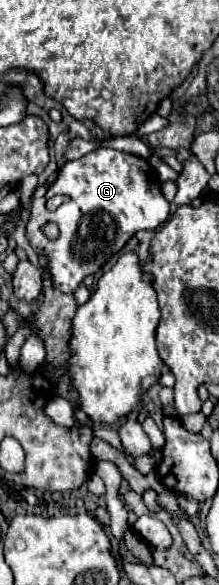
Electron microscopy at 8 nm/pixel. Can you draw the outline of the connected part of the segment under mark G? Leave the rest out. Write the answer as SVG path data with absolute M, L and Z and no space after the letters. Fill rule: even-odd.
M96 149L92 153L82 155L80 159L68 161L60 173L58 179L50 185L48 193L68 193L70 201L62 203L56 211L48 211L46 209L46 199L48 197L34 197L32 205L30 205L30 221L26 227L26 237L28 243L32 245L32 249L38 255L44 255L48 259L48 275L52 279L52 285L56 289L60 289L62 293L74 293L78 289L78 285L88 277L94 275L114 253L118 253L128 241L130 237L140 231L140 229L158 229L166 217L168 217L168 201L164 199L162 191L160 191L160 179L156 175L156 171L150 167L150 163L146 159L140 159L136 155L124 153L124 151L116 151L116 149ZM46 221L56 221L60 223L60 237L50 241L44 233L42 233L42 225Z

